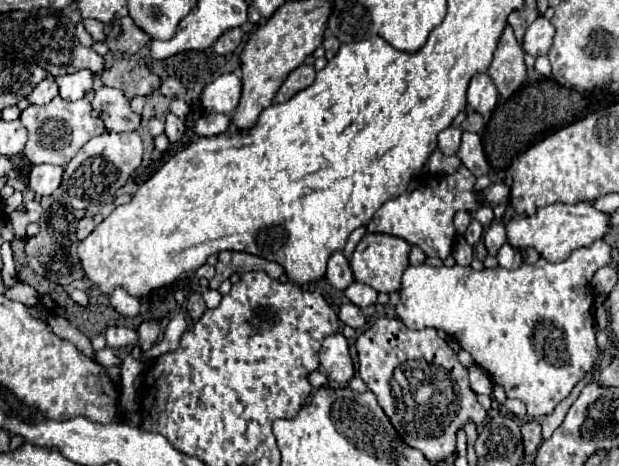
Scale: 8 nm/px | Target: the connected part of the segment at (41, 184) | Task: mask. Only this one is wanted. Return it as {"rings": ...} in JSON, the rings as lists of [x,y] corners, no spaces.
{"rings":[[[53,164],[33,166],[33,170],[29,172],[29,188],[33,188],[39,196],[51,196],[61,184],[61,176],[63,176],[61,166]]]}

